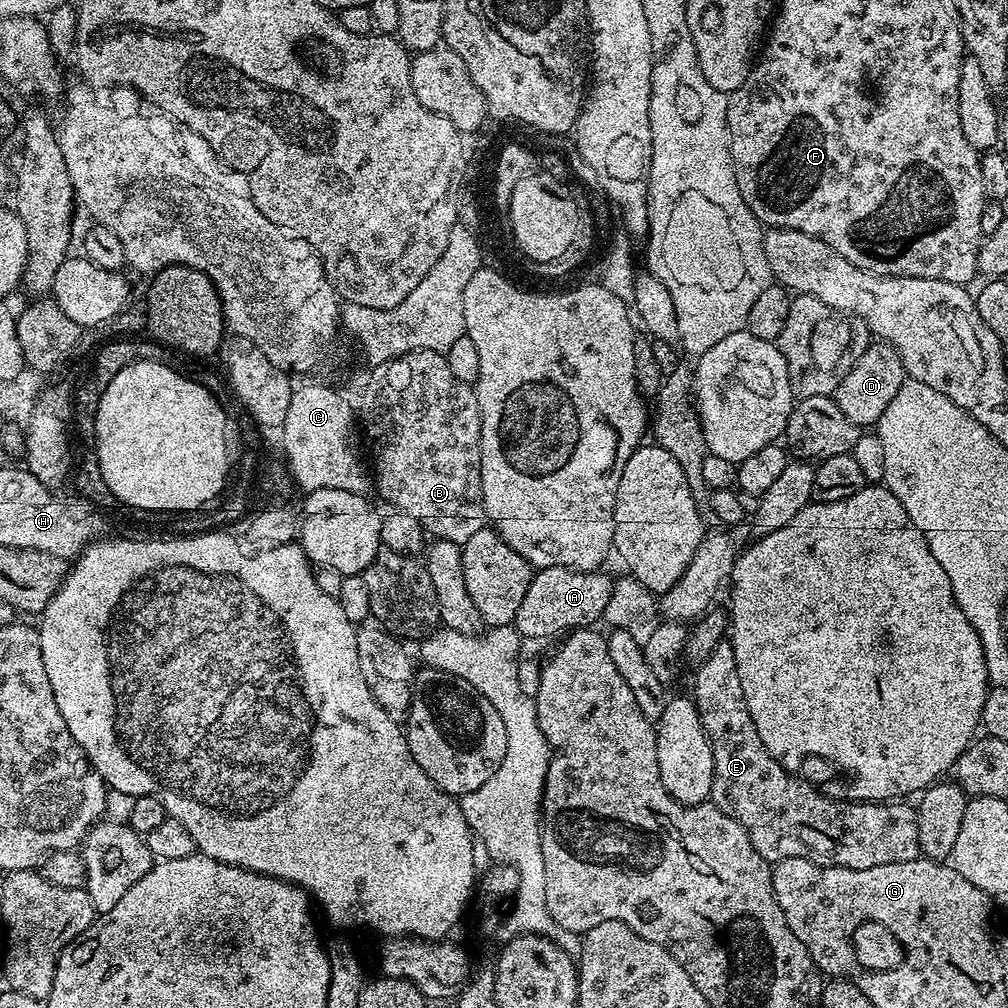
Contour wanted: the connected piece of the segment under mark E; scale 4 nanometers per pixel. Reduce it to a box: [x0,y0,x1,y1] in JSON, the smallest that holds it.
[690,638,921,870]

